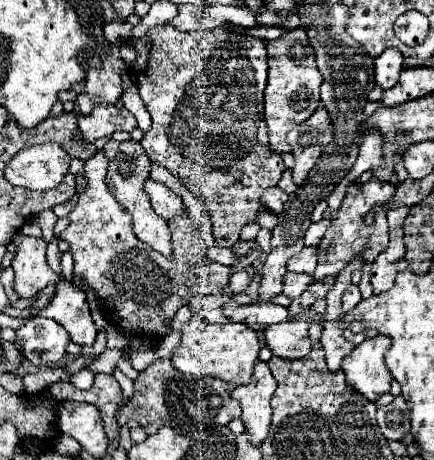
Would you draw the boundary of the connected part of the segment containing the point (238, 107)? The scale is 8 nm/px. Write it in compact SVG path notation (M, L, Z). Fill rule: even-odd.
M165 23L155 27L147 39L137 43L137 59L131 65L131 71L153 121L151 129L141 139L151 165L163 165L207 207L215 245L233 247L239 241L243 225L255 221L255 213L261 207L261 193L275 187L287 169L281 155L271 153L267 147L267 125L263 119L263 91L267 81L265 41L245 37L239 31L223 27L213 31L183 33ZM187 163L199 163L199 167L191 171L191 179L183 175L183 167L187 167Z

